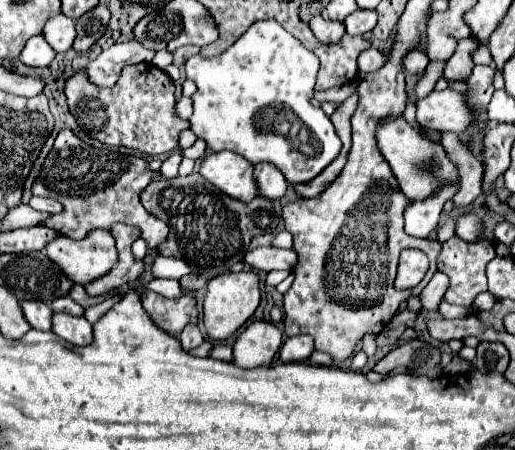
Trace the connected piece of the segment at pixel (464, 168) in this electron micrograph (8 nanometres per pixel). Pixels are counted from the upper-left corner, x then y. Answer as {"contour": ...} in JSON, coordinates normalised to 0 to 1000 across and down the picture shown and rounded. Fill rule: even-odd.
{"contour":[[[858,293],[858,324],[866,333],[870,356],[885,369],[893,391],[893,427],[878,440],[882,462],[893,462],[897,453],[913,453],[936,431],[940,369],[893,320],[889,302],[878,293]]]}

